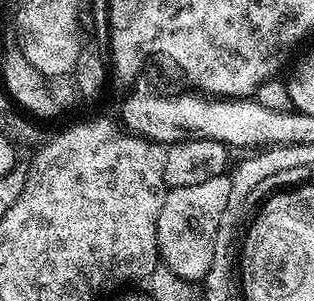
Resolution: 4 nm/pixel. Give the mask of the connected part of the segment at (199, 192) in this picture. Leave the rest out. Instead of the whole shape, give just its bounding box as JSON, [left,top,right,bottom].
[158,175,232,281]

